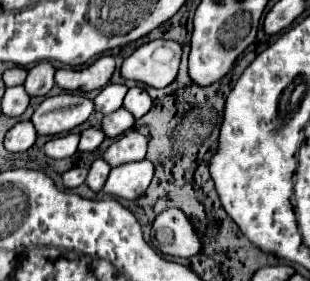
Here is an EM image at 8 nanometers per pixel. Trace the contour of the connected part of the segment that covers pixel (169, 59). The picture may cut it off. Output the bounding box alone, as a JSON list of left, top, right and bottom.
[122,40,182,88]

